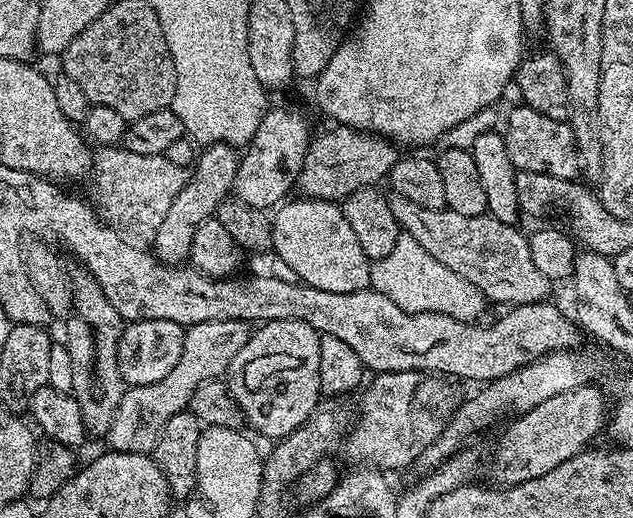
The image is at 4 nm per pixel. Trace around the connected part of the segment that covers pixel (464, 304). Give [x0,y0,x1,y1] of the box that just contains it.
[371,234,486,322]

